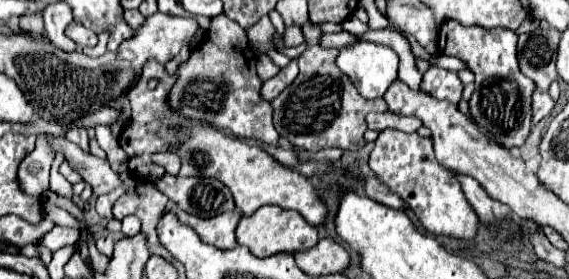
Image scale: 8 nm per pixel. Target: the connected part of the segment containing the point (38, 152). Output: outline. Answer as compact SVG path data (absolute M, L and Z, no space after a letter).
M47 137L37 139L35 151L25 157L25 161L21 163L21 169L19 169L19 179L27 193L41 195L49 189L49 169L51 169L53 157L55 155L53 155L53 149L51 149Z

